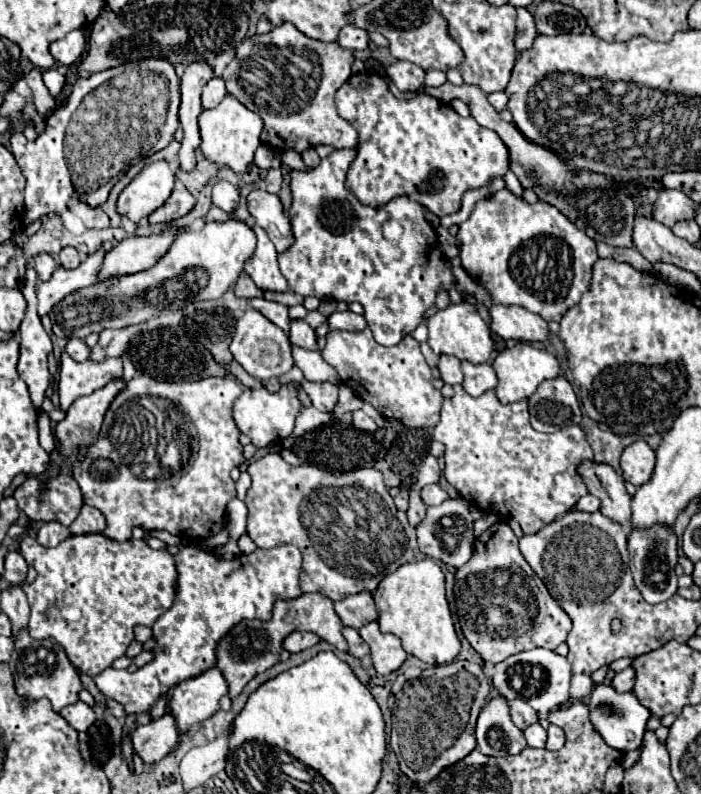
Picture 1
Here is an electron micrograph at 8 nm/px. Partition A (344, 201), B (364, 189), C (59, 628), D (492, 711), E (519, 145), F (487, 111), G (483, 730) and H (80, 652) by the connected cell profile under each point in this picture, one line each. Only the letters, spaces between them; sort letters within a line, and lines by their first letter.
A
B
C H
D G
E F

